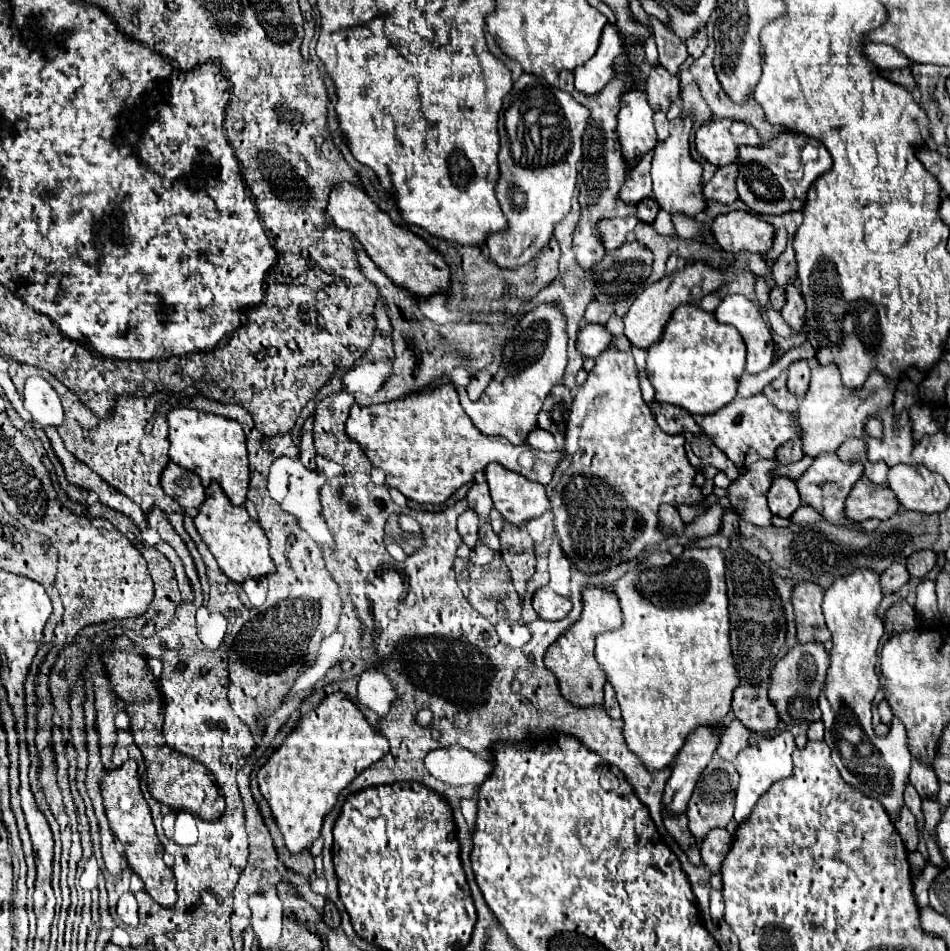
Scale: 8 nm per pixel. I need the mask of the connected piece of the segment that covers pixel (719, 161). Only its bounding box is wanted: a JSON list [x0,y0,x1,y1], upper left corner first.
[696,119,760,167]

